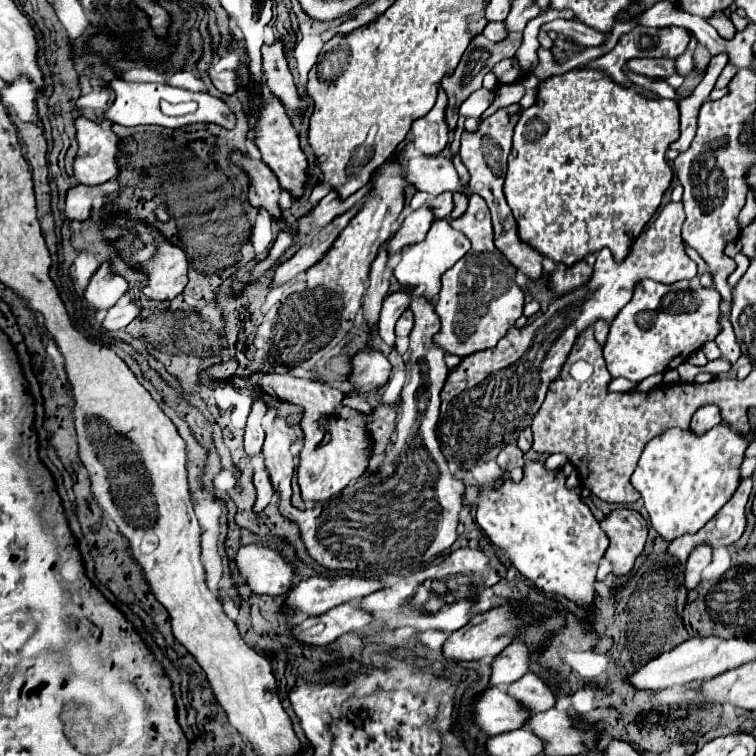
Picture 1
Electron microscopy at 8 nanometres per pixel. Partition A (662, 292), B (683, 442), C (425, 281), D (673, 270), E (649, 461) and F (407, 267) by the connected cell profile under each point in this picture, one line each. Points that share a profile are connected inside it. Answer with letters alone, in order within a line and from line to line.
A
B E
C F
D

